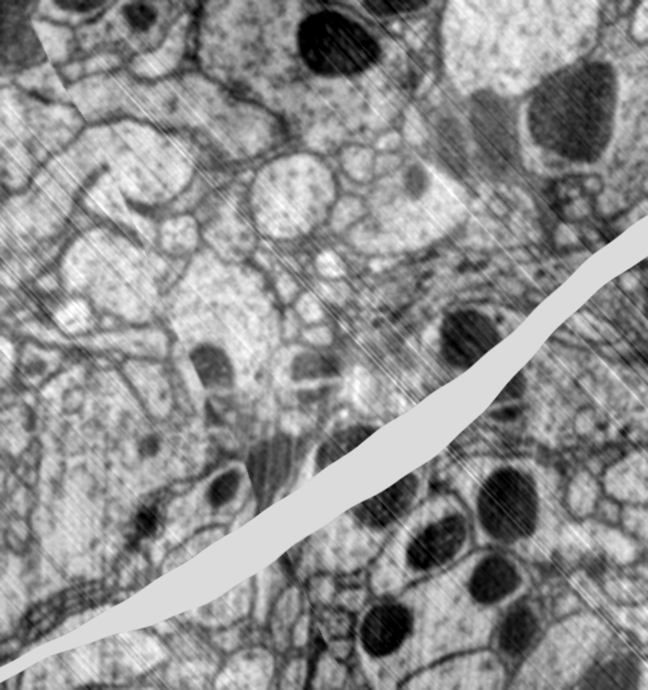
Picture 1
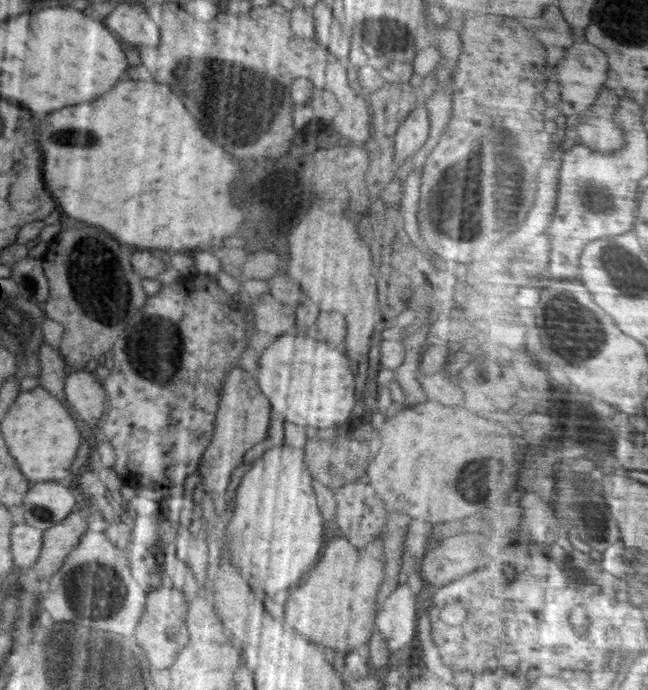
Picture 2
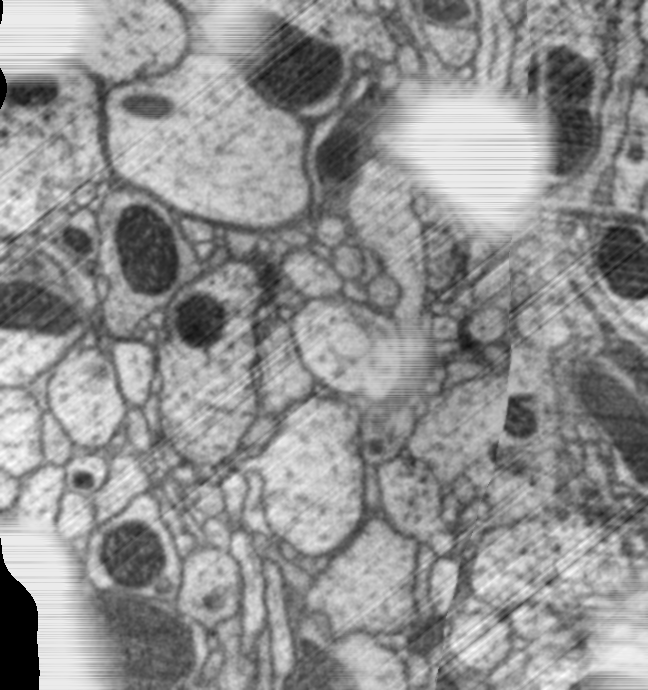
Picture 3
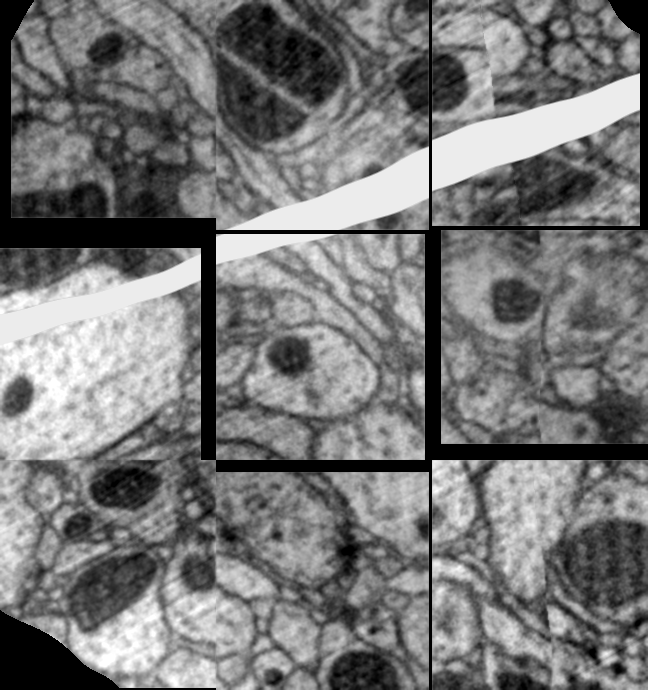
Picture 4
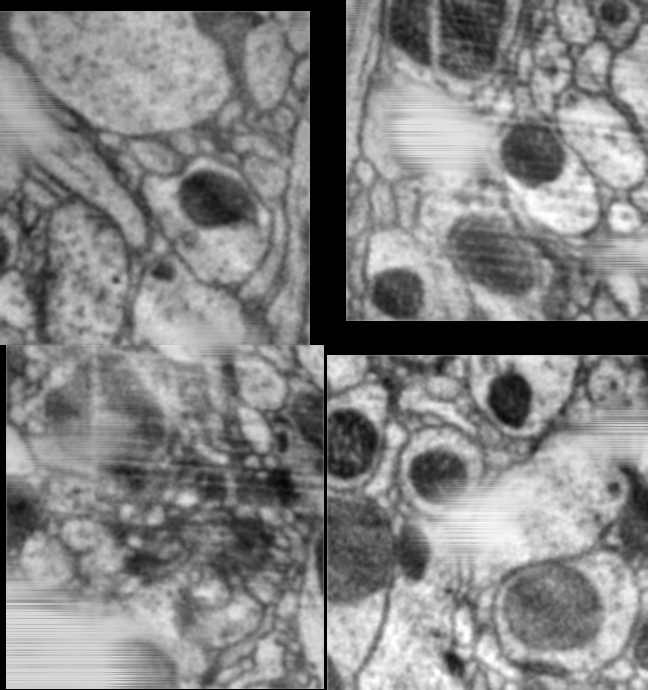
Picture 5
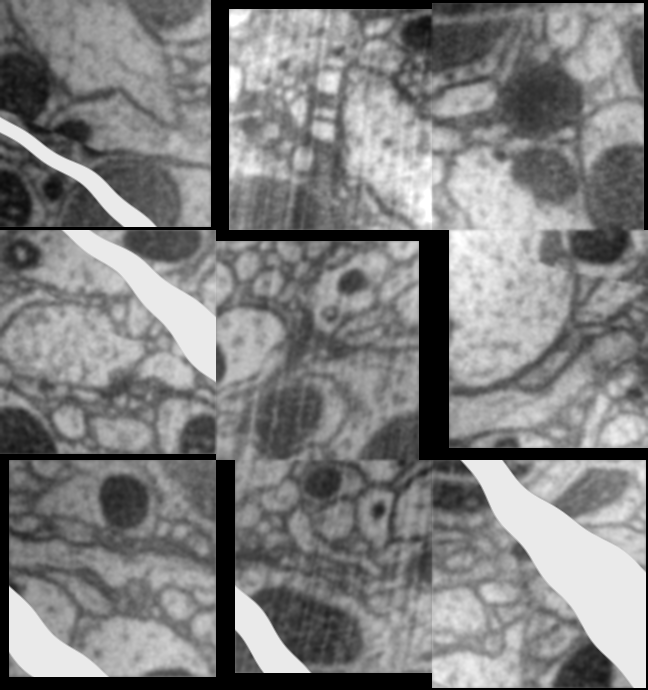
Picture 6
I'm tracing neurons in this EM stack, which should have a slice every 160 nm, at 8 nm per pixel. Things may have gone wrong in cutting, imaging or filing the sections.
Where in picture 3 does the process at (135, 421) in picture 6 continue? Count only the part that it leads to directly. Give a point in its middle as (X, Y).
(126, 478)

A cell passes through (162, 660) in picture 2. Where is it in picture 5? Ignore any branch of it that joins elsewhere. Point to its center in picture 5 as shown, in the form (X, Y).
(441, 468)

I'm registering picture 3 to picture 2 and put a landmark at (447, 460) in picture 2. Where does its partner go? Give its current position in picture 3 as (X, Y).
(488, 436)

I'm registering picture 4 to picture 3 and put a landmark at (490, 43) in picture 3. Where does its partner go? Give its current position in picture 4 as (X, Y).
(161, 40)

